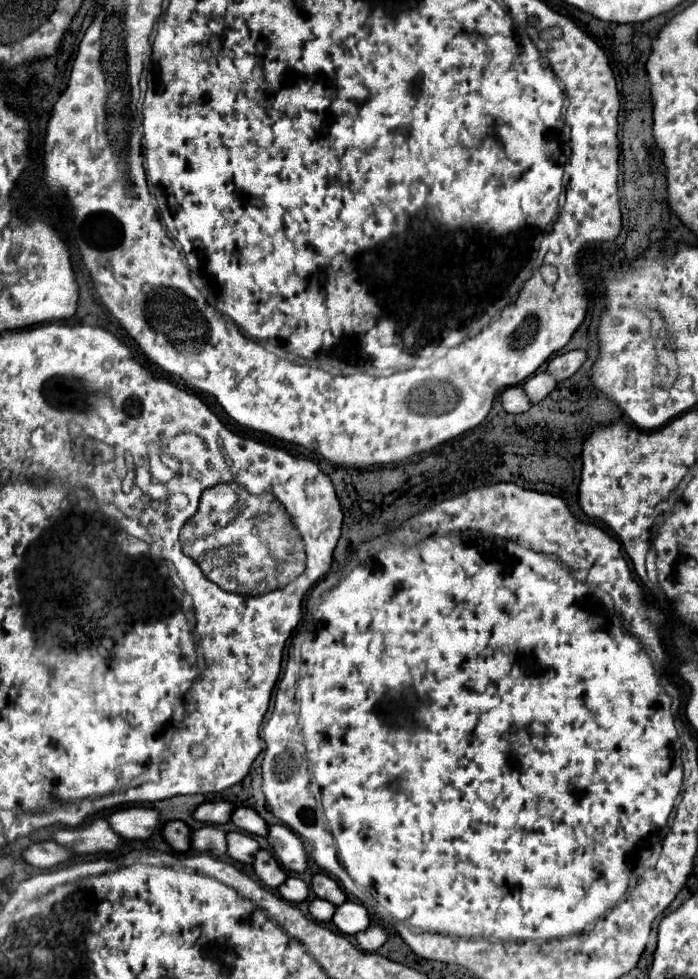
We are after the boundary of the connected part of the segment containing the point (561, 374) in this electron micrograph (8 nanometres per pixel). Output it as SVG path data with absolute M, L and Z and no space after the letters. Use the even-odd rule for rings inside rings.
M574 349L574 351L568 351L568 353L564 353L564 355L554 357L554 359L550 361L550 365L548 365L548 371L550 371L558 381L562 381L562 379L572 377L572 375L582 367L584 361L586 361L586 351Z

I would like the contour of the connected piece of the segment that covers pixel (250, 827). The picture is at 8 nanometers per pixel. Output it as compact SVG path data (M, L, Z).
M238 807L232 813L232 823L240 831L246 831L246 833L252 833L252 835L260 835L260 837L268 837L266 821L254 809L250 809L250 807Z

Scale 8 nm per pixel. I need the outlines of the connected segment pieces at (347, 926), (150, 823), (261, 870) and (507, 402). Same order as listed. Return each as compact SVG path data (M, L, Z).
M346 901L344 905L336 907L332 921L338 927L338 931L342 931L344 935L356 935L356 933L368 929L368 923L370 923L366 907L360 903L354 903L354 901Z
M126 807L114 811L108 821L124 839L148 839L160 825L160 813L148 807Z
M260 849L256 853L256 859L254 859L254 871L258 875L258 879L270 887L270 889L278 889L286 879L288 879L288 873L280 867L280 863L272 857L270 851L264 851Z
M516 385L516 387L508 387L502 393L502 407L508 413L524 413L524 411L528 411L532 407L532 401L524 393L522 385Z

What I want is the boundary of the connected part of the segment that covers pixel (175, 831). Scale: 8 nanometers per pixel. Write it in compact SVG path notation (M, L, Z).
M170 821L164 827L164 839L178 853L188 853L192 847L192 831L184 821Z

